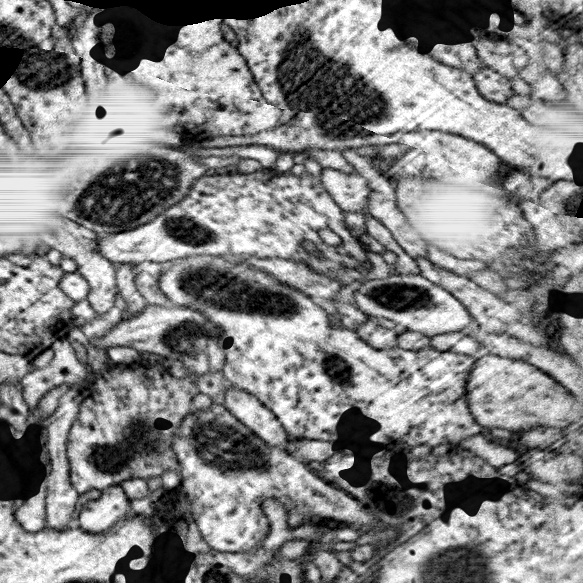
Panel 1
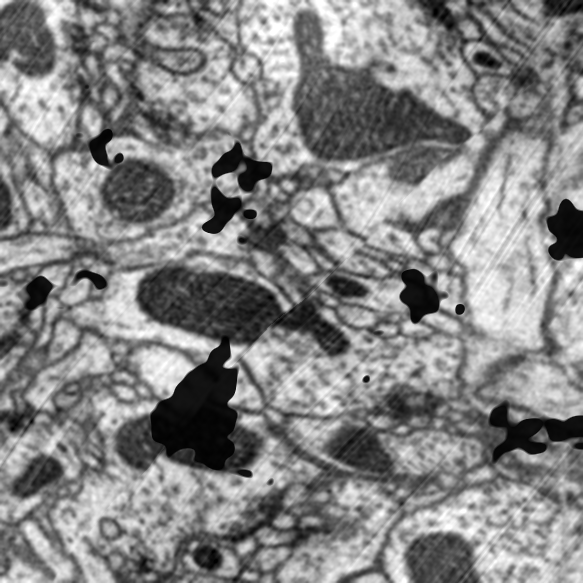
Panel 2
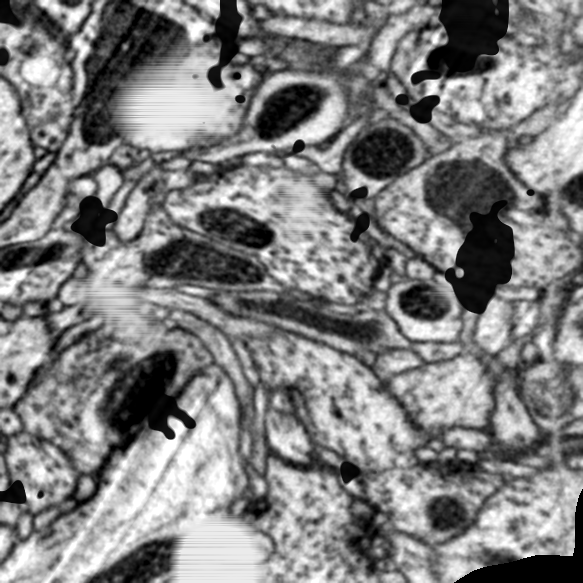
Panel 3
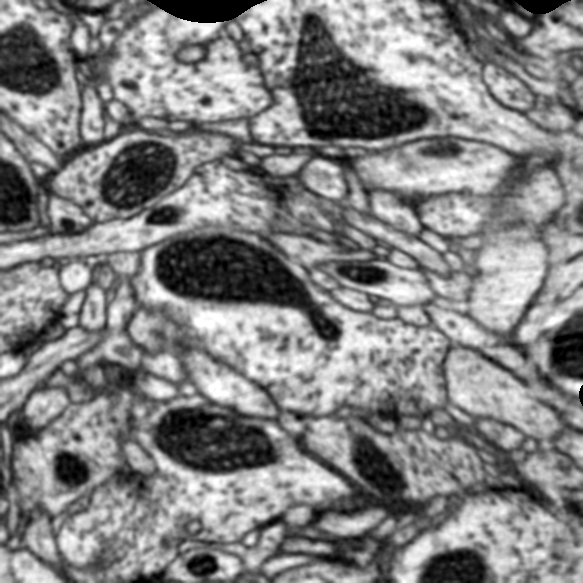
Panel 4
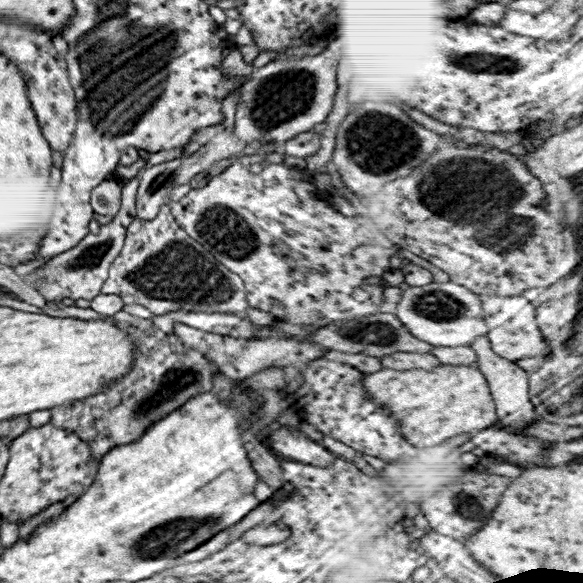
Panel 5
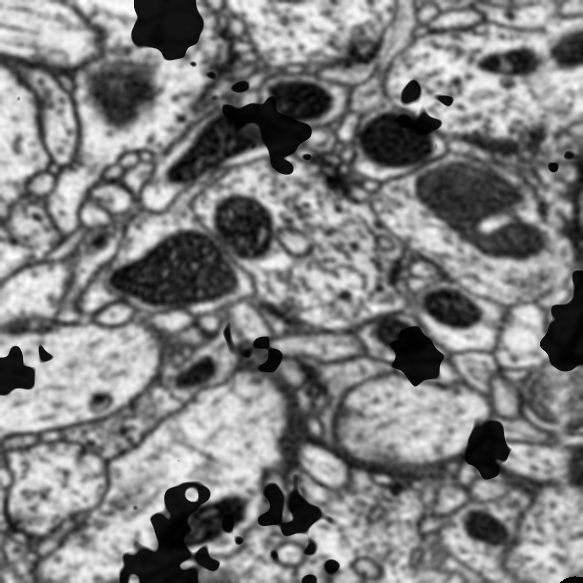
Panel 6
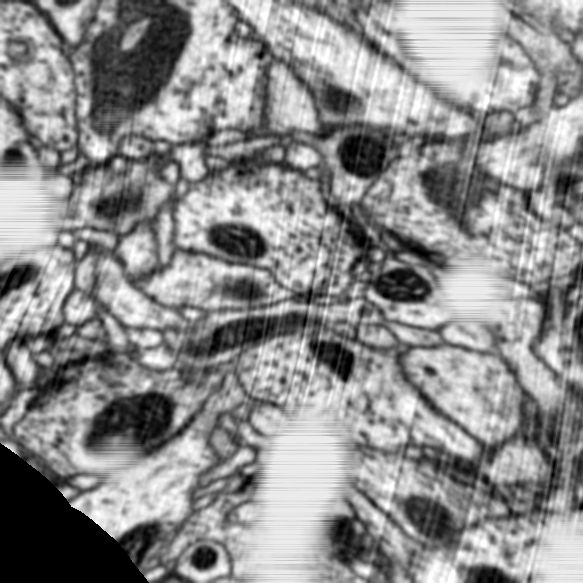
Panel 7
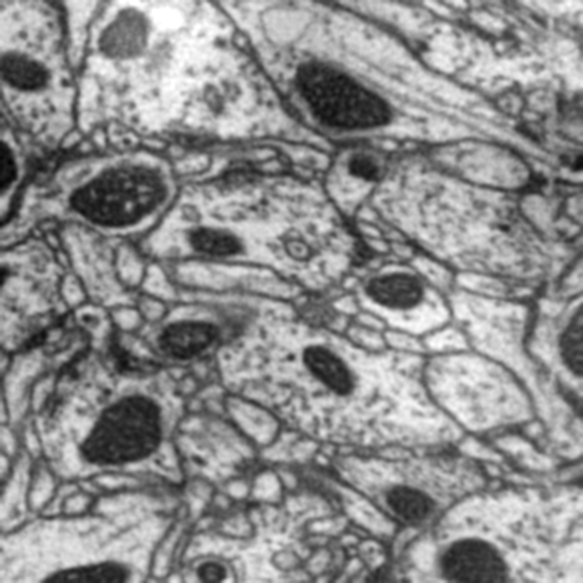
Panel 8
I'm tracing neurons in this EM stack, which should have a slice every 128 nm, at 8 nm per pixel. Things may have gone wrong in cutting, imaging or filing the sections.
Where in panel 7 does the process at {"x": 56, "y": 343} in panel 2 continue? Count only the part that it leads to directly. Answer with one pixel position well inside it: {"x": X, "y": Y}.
{"x": 129, "y": 305}

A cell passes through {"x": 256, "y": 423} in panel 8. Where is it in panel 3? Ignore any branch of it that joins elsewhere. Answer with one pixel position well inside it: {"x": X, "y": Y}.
{"x": 285, "y": 436}

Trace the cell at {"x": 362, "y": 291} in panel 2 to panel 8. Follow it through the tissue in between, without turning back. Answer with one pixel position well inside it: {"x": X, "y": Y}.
{"x": 407, "y": 303}

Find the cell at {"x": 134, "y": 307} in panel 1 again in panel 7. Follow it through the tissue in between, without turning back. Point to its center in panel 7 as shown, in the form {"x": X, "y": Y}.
{"x": 138, "y": 251}

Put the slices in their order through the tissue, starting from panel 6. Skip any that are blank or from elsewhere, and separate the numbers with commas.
6, 5, 3, 7, 8, 1, 4, 2

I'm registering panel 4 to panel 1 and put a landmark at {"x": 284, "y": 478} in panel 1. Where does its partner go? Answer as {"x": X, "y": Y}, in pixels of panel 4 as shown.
{"x": 284, "y": 461}

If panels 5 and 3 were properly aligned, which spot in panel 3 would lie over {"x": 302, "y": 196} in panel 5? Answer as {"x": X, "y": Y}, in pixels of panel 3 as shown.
{"x": 316, "y": 193}

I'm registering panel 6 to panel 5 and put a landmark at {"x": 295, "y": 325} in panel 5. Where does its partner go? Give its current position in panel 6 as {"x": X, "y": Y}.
{"x": 304, "y": 318}

